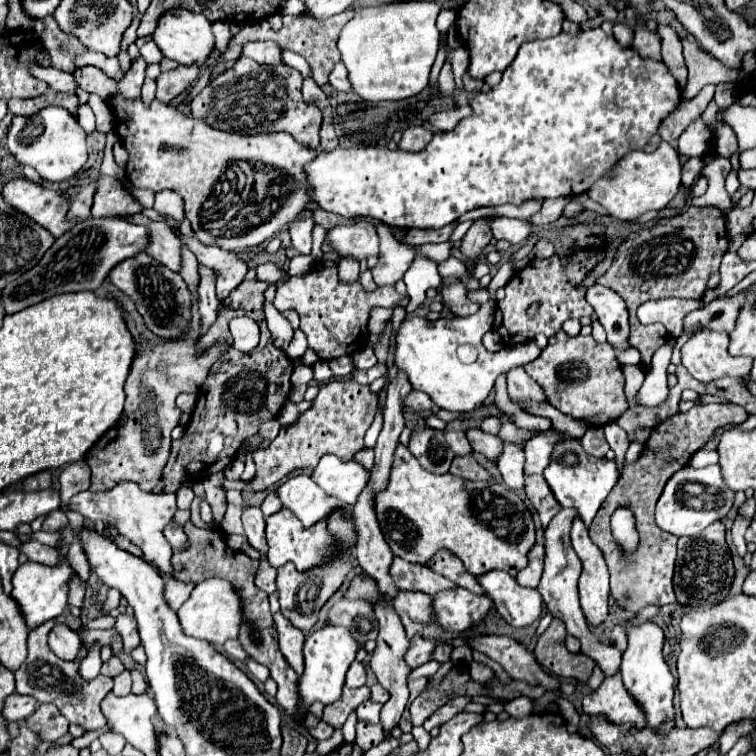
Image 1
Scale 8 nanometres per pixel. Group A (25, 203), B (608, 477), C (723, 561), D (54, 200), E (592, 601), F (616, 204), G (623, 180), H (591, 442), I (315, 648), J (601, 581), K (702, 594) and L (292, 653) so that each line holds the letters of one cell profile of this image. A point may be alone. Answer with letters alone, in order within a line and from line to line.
A D
B
C K
E J
F G
H
I
L

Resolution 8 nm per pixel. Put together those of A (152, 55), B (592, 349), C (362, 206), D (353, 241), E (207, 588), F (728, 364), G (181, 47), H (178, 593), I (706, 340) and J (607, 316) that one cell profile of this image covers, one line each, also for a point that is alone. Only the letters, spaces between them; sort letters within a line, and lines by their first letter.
A
B
C
D
E
F I
G
H
J

